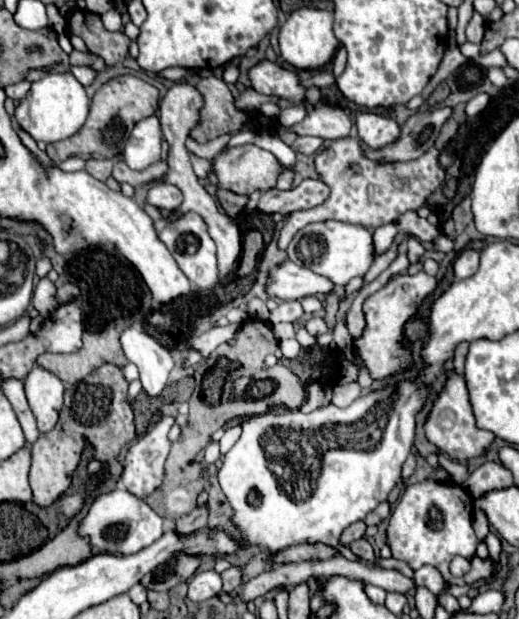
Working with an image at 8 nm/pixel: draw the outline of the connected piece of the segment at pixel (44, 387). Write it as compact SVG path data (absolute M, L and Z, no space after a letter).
M35 365L29 377L25 379L25 393L29 407L37 419L41 433L51 431L59 421L59 411L63 407L65 387L57 375Z

